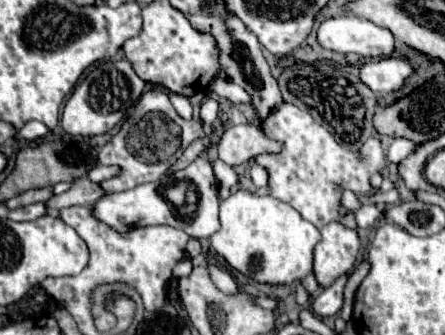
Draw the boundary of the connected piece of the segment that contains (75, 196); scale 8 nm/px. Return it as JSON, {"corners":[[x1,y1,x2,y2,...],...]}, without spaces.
{"corners":[[86,177,74,181,72,189,62,193,62,195,52,195,44,205,48,209,48,213,56,213,62,207,74,207,74,205,92,205,98,197,102,197,102,189,98,189,96,183,90,183]]}

